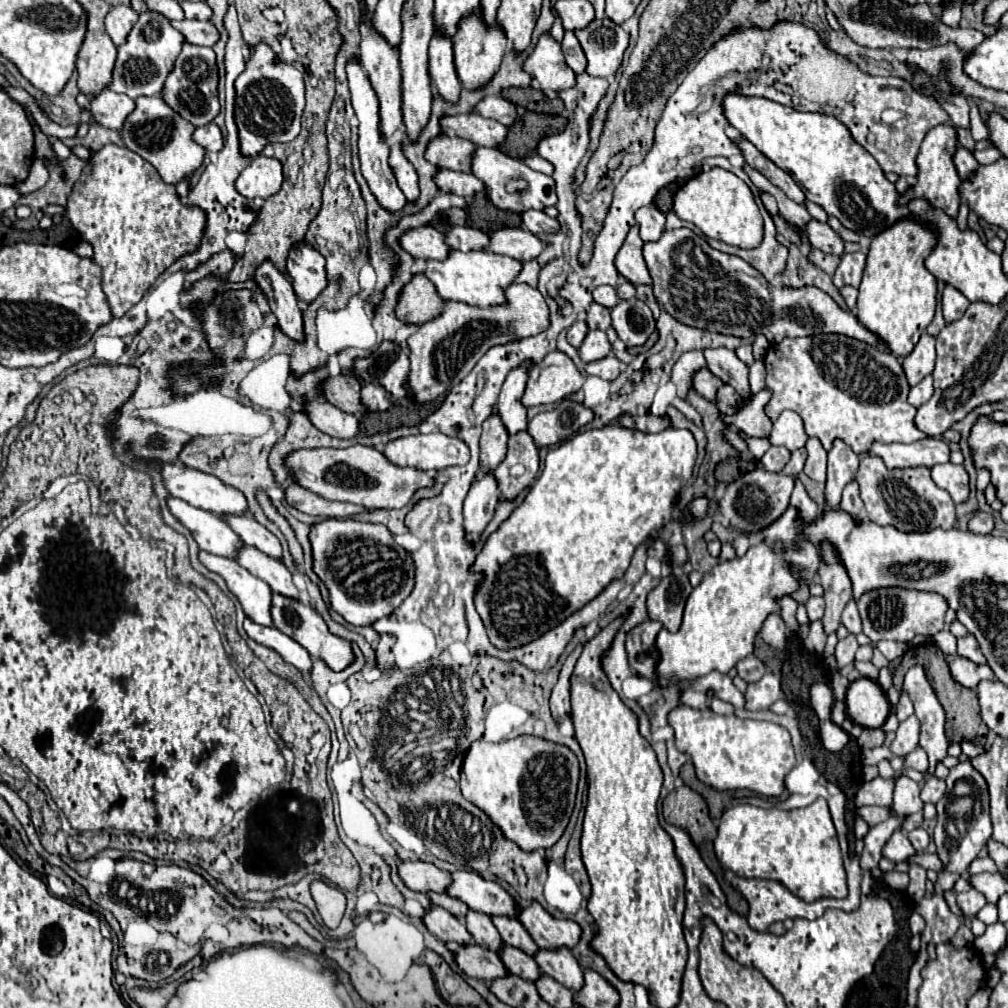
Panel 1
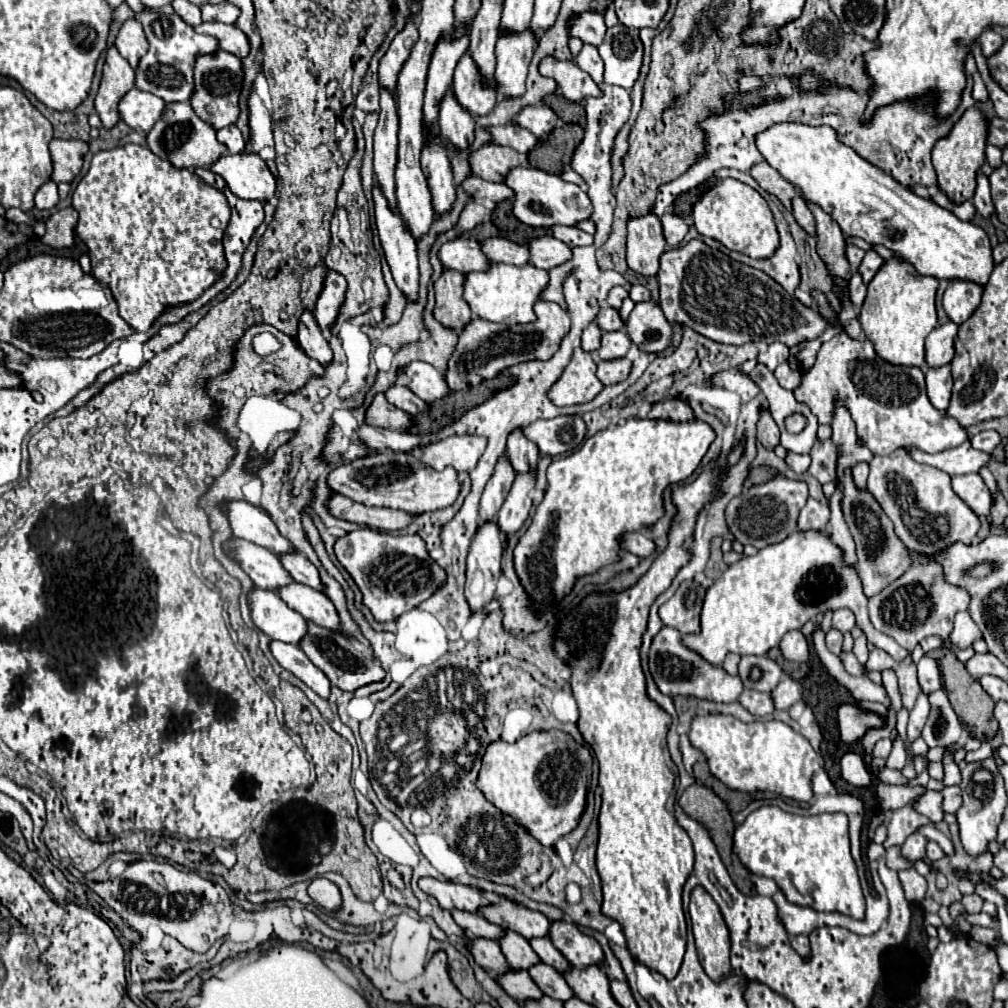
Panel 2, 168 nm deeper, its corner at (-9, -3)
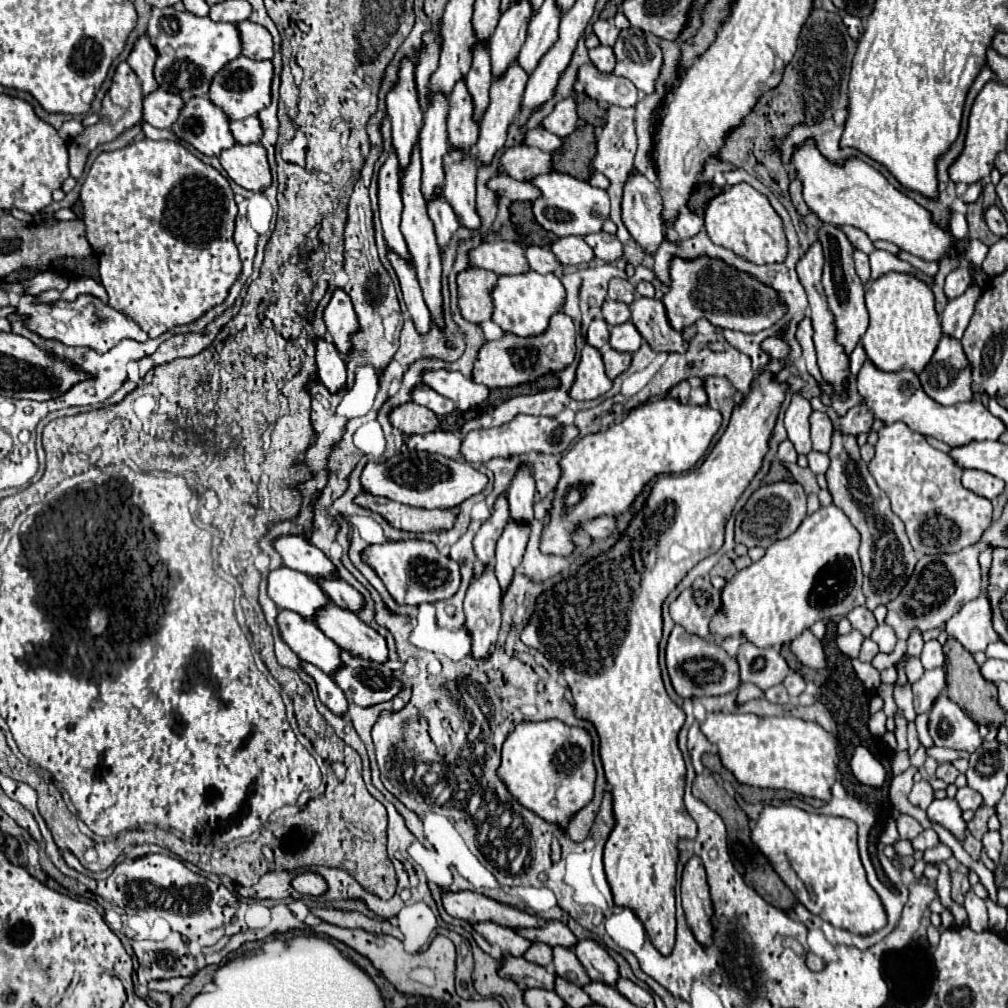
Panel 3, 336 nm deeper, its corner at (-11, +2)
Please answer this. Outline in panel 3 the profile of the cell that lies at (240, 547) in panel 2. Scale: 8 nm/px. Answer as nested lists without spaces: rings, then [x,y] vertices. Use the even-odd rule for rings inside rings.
[[[288,566],[270,572],[268,596],[280,608],[292,610],[308,622],[316,622],[316,612],[330,602],[328,594],[316,580],[300,574],[298,570],[288,570]]]

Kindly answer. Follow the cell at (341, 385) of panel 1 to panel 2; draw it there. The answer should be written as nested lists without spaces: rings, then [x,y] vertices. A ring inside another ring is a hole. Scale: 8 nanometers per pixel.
[[[376,393],[374,401],[366,409],[366,419],[368,425],[378,425],[386,427],[392,431],[404,431],[406,427],[412,425],[412,417],[404,411],[398,411],[394,405],[390,405],[384,397],[384,393]]]

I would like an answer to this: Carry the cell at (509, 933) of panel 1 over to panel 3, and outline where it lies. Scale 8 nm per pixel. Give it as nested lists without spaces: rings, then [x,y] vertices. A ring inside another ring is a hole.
[[[560,946],[554,948],[554,970],[560,978],[576,984],[576,986],[586,986],[590,982],[586,970],[582,968],[580,960],[576,958],[576,954],[572,950],[564,950]]]

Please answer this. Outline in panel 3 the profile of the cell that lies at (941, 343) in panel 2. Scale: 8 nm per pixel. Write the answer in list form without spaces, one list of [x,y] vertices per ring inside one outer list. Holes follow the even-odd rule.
[[[970,284],[962,296],[948,302],[948,306],[942,314],[942,332],[944,334],[962,338],[962,334],[974,314],[974,306],[976,306],[978,298],[982,296],[982,292],[984,292],[984,286]]]

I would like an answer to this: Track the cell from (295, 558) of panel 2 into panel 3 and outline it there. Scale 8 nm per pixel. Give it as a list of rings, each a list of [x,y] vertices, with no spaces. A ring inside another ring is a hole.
[[[340,580],[340,582],[320,582],[320,588],[330,596],[330,600],[336,606],[340,606],[344,610],[350,610],[350,612],[358,614],[364,608],[362,594],[344,580]]]

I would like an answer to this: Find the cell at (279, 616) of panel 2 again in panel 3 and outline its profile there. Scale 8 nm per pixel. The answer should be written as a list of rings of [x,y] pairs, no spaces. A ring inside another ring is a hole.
[[[280,610],[278,626],[282,640],[298,654],[300,660],[314,664],[328,676],[334,676],[344,666],[340,660],[340,648],[330,638],[326,638],[316,624],[304,622],[300,614]]]

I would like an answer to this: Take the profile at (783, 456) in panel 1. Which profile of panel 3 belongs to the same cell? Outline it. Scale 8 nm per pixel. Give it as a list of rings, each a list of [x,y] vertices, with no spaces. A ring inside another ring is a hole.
[[[812,450],[808,454],[808,464],[810,464],[810,470],[814,474],[826,474],[826,470],[830,466],[830,458],[828,458],[828,454],[820,454],[820,452]]]

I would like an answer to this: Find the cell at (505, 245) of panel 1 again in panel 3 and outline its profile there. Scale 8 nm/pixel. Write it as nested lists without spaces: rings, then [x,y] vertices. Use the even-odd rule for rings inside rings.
[[[568,236],[568,238],[560,238],[558,242],[552,244],[552,252],[556,254],[556,258],[568,266],[568,264],[586,264],[594,258],[594,250],[584,242],[582,236]]]

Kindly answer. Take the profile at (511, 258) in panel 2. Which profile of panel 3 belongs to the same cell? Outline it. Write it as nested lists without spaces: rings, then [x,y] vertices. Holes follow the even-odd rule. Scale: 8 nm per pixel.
[[[540,246],[526,248],[526,258],[528,258],[532,270],[536,270],[538,274],[548,274],[548,272],[554,274],[560,268],[560,262],[556,260],[554,252],[540,248]]]

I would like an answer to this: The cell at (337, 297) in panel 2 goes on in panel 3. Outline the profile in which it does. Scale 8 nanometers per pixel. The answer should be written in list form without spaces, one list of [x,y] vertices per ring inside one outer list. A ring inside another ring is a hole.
[[[338,288],[334,292],[330,304],[324,310],[324,322],[326,322],[326,328],[332,336],[332,342],[338,348],[338,352],[344,356],[350,356],[354,352],[350,338],[352,338],[352,334],[356,334],[360,330],[360,326],[358,326],[356,312],[352,310],[352,302],[350,302],[348,294],[344,294],[344,290]]]

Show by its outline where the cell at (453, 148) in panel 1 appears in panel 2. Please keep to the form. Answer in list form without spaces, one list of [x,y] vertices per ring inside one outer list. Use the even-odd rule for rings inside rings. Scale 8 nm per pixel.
[[[494,143],[482,145],[480,149],[472,151],[468,155],[468,163],[472,169],[472,175],[478,175],[486,181],[496,181],[502,183],[506,171],[518,165],[526,165],[528,159],[526,155],[510,149],[510,147],[500,147]]]

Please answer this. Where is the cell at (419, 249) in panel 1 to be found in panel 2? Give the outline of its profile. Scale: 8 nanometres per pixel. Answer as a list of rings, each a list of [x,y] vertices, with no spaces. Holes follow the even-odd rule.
[[[462,237],[446,241],[438,251],[438,259],[444,269],[454,269],[460,273],[484,271],[486,263],[490,263],[490,259],[482,255],[478,241]]]

